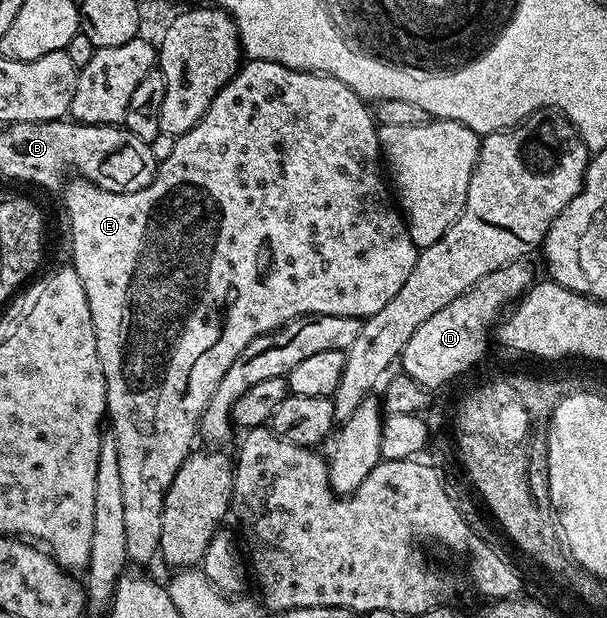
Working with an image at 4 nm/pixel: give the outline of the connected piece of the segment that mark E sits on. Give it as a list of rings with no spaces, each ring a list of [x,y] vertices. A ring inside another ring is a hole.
[[[248,59],[236,72],[235,77],[216,94],[210,109],[206,109],[204,118],[198,121],[198,125],[194,125],[194,129],[190,129],[186,134],[176,136],[176,144],[170,153],[170,157],[166,157],[166,161],[158,164],[154,181],[150,185],[146,185],[146,189],[138,189],[134,193],[115,195],[79,177],[72,177],[72,180],[68,183],[68,188],[66,188],[67,183],[63,188],[63,191],[65,190],[64,207],[68,210],[68,223],[72,226],[72,259],[70,259],[70,265],[82,281],[82,289],[86,289],[86,301],[90,305],[90,317],[94,321],[94,341],[98,345],[98,361],[102,361],[102,373],[106,377],[106,401],[108,402],[106,419],[110,424],[110,433],[118,445],[118,470],[122,477],[122,506],[126,513],[126,553],[128,554],[129,564],[148,563],[152,558],[154,560],[157,558],[160,549],[160,534],[162,533],[164,494],[170,489],[170,481],[174,481],[174,473],[178,473],[178,469],[183,465],[185,459],[192,454],[194,450],[192,442],[198,439],[200,419],[208,408],[208,402],[214,397],[222,377],[226,377],[226,369],[230,369],[230,365],[234,365],[234,361],[242,353],[242,349],[246,349],[246,345],[250,345],[250,341],[254,341],[259,335],[268,335],[271,331],[276,331],[284,324],[289,323],[291,319],[299,319],[301,315],[345,315],[346,317],[363,320],[367,316],[378,313],[378,309],[382,309],[382,305],[386,305],[386,301],[390,301],[390,297],[394,297],[394,293],[398,293],[398,289],[402,289],[402,285],[406,285],[406,277],[410,277],[410,269],[414,269],[416,264],[418,249],[410,237],[408,227],[404,223],[403,214],[394,206],[394,199],[390,194],[389,184],[386,182],[386,175],[382,170],[378,123],[370,107],[368,111],[368,107],[369,104],[360,99],[358,93],[354,93],[354,89],[342,85],[342,81],[338,81],[334,77],[318,75],[312,69],[308,71],[290,69],[278,61]]]

